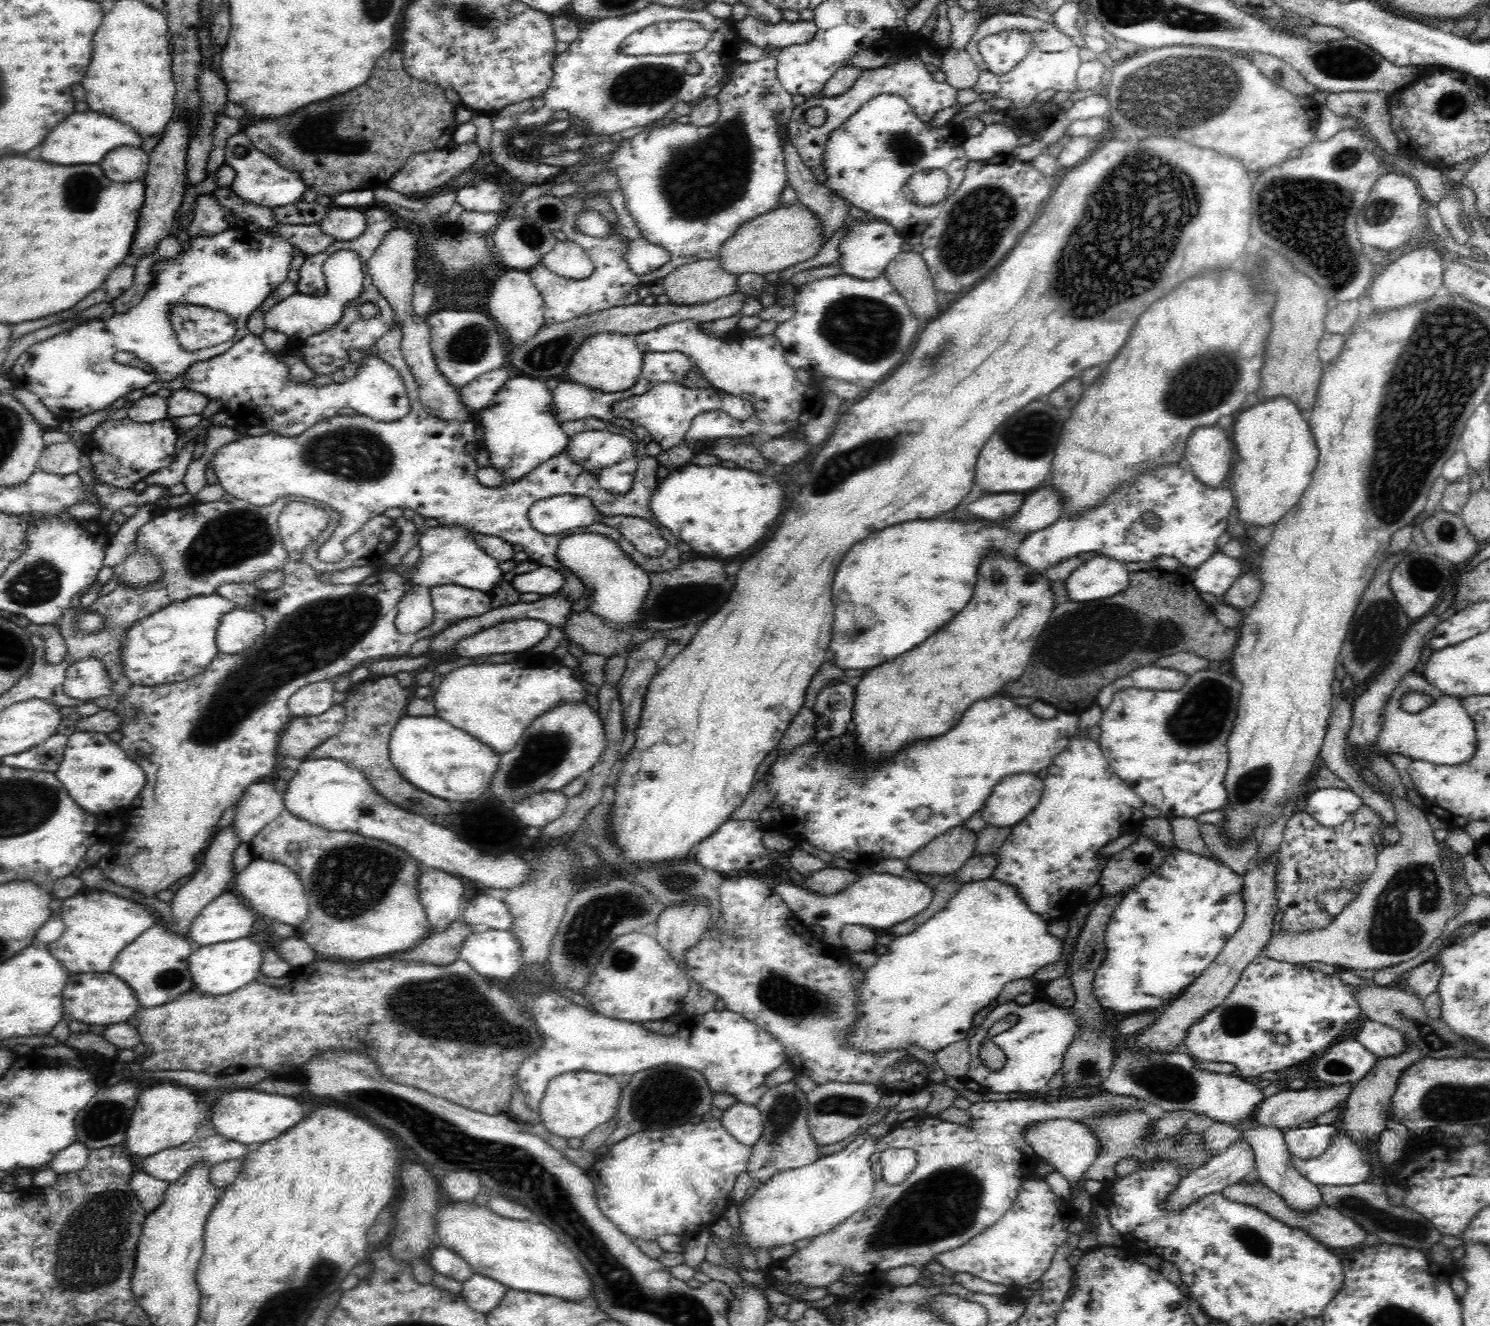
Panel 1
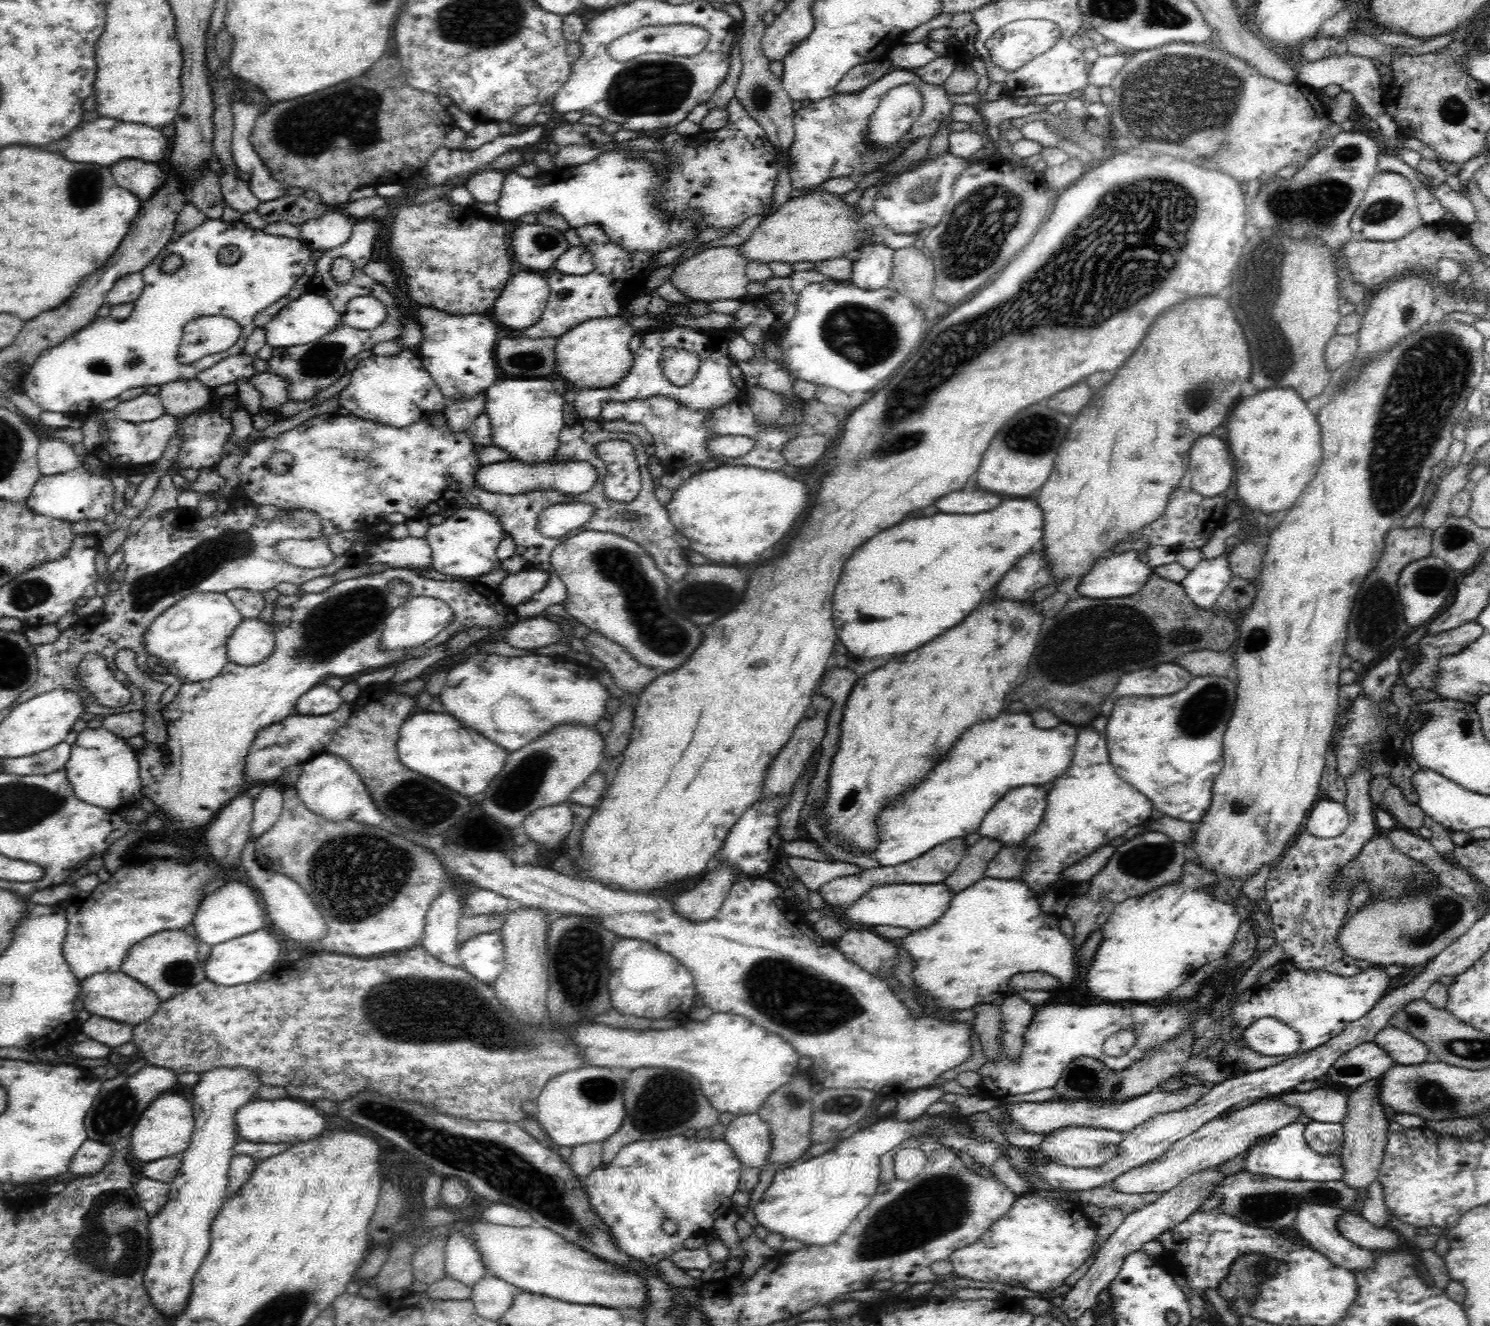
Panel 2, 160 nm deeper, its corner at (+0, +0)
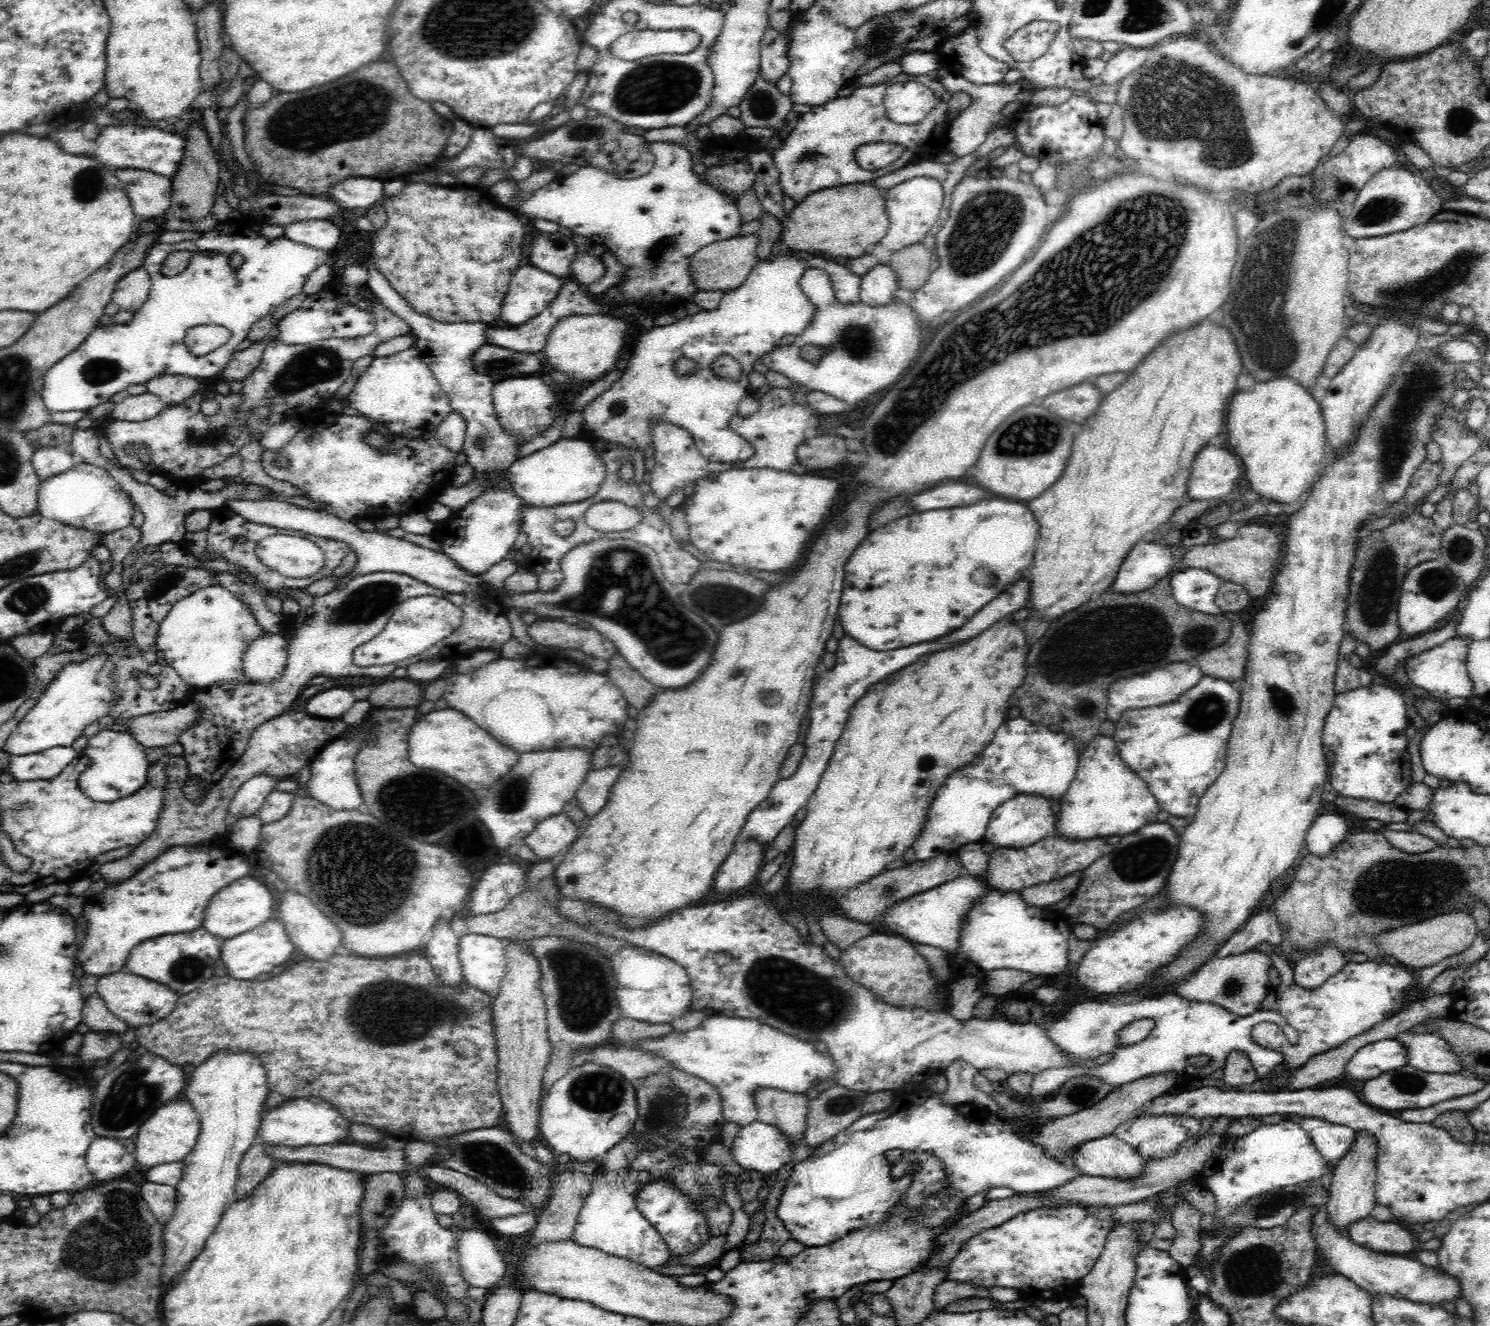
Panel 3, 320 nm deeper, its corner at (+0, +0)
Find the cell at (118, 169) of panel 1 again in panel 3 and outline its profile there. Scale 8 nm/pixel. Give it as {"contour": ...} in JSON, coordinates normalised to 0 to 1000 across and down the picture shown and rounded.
{"contour":[[[88,127],[80,127],[78,133],[83,139],[91,164],[94,164],[98,168],[103,165],[110,165],[115,155],[115,137],[114,135],[105,132],[103,130]]]}

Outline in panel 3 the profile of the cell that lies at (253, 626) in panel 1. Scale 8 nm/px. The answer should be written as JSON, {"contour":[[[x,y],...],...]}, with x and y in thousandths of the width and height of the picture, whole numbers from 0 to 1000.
{"contour":[[[179,477],[170,482],[163,495],[165,511],[170,515],[183,515],[191,506],[193,483],[187,477]]]}

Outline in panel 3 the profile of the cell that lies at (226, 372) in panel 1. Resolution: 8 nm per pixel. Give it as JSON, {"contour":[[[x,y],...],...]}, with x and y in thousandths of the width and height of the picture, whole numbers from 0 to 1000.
{"contour":[[[278,261],[262,268],[252,269],[242,282],[232,303],[242,313],[256,319],[259,325],[274,331],[283,330],[303,311],[300,297]]]}

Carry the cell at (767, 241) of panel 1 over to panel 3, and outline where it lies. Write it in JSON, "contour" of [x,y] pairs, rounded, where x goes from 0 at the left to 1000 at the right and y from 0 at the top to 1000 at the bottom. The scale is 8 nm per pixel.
{"contour":[[[583,136],[546,145],[528,164],[524,173],[525,186],[544,192],[556,191],[571,195],[582,192],[582,188],[589,184],[597,173],[597,165],[594,158],[596,143],[597,142],[589,142]]]}

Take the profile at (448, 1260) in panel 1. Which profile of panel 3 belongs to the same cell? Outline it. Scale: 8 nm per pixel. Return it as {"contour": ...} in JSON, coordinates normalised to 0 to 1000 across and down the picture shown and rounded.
{"contour":[[[307,927],[307,930],[309,960],[315,970],[328,973],[337,968],[341,952],[333,940],[332,931],[317,927]]]}

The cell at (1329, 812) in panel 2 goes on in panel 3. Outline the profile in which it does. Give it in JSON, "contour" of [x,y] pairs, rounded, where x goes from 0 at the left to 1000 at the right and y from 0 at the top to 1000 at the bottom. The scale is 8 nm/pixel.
{"contour":[[[897,611],[889,612],[879,622],[876,630],[878,645],[888,648],[893,644],[903,630],[903,620]]]}

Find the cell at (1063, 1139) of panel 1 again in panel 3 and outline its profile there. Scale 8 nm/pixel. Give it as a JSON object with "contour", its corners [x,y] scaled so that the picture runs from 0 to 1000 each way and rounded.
{"contour":[[[744,856],[726,863],[720,869],[718,878],[722,878],[730,887],[758,891],[766,888],[768,875],[762,866]]]}

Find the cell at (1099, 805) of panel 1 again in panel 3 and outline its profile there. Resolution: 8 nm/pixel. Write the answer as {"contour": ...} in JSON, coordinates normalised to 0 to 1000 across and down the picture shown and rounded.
{"contour":[[[736,555],[729,567],[725,570],[722,588],[711,603],[713,612],[710,617],[709,628],[717,633],[732,633],[746,631],[750,633],[776,619],[777,605],[768,593],[768,588],[754,578],[749,560],[744,555]]]}

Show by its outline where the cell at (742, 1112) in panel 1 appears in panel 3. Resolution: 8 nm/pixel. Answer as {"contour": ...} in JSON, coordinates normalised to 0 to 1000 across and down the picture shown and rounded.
{"contour":[[[509,845],[497,851],[490,867],[493,875],[500,883],[507,882],[510,885],[512,893],[515,893],[515,891],[519,891],[522,882],[532,875],[532,867],[533,861],[531,861],[523,851]]]}

